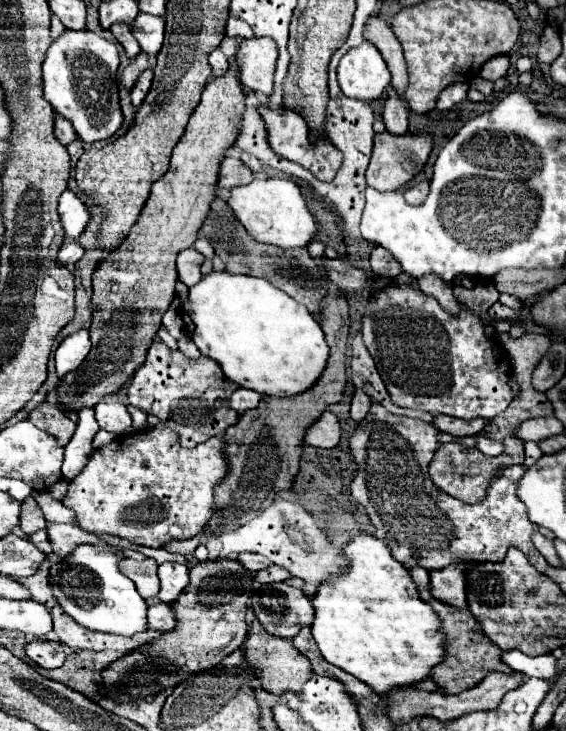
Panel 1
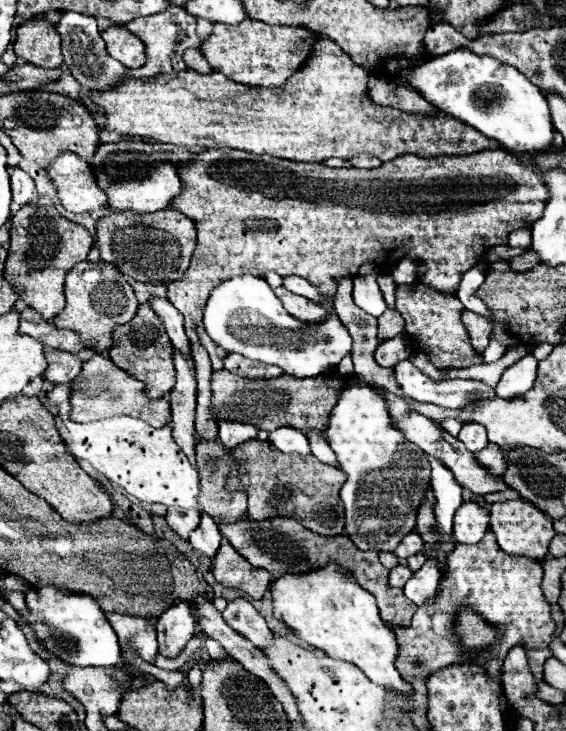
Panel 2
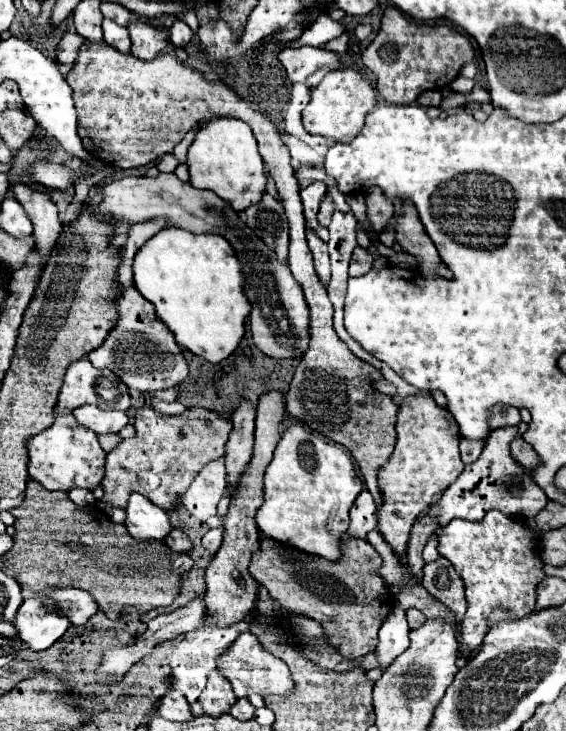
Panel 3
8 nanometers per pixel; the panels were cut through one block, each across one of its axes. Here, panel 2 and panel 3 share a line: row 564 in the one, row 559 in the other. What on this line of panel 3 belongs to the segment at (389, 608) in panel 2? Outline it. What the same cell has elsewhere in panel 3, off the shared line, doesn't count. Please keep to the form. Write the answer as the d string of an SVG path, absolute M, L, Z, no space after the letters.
M262 536L260 550L250 564L250 574L284 608L320 622L330 644L338 646L342 656L358 658L374 652L378 630L394 608L394 596L384 586L380 566L382 558L368 540L344 540L342 558L338 562L328 562Z

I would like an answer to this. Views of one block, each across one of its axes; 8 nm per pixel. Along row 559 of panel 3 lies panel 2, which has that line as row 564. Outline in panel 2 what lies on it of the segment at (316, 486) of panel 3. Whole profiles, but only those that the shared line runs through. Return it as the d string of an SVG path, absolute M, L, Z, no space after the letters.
M328 562L326 566L322 566L314 572L306 572L304 576L282 576L282 580L274 580L272 582L272 606L274 606L274 618L284 622L298 638L302 638L310 646L324 650L326 656L330 656L330 658L346 660L346 662L358 666L372 682L376 682L384 688L392 688L394 692L400 692L400 694L410 694L410 690L412 690L410 684L406 684L400 678L400 674L394 666L396 654L398 654L398 644L396 644L394 632L378 616L376 598L370 592L366 592L352 578L352 574L348 570L344 570L342 566Z

